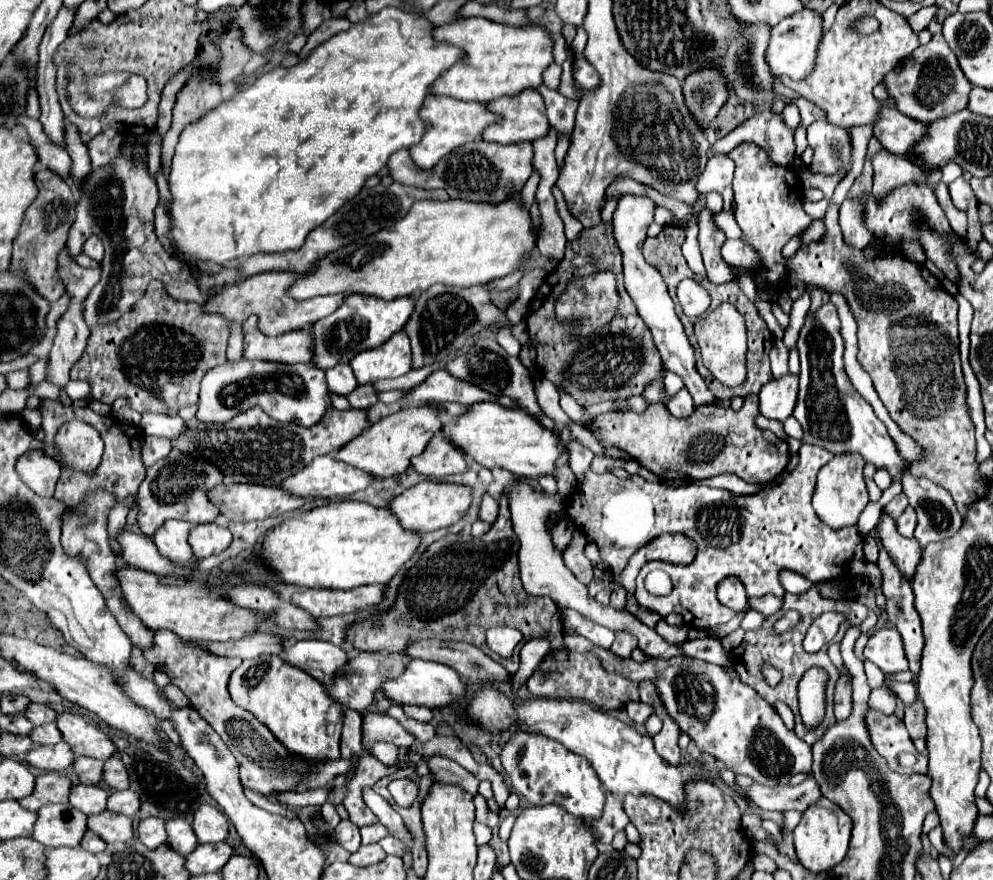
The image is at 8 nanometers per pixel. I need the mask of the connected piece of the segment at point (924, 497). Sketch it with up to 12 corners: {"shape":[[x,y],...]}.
{"shape":[[919,479],[915,539],[925,547],[961,527],[947,489]]}

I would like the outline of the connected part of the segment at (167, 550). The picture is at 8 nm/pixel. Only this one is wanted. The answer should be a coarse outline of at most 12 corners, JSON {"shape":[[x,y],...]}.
{"shape":[[167,521],[153,535],[159,553],[185,565],[193,559],[187,521]]}

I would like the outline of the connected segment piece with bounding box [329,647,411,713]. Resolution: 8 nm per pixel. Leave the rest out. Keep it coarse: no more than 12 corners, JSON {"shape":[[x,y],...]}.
{"shape":[[359,653],[329,687],[345,709],[363,713],[385,681],[409,665],[407,653]]}

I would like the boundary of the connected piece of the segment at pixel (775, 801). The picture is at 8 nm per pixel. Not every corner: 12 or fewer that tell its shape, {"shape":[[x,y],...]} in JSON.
{"shape":[[811,773],[799,785],[743,789],[761,809],[801,813],[821,797]]}

